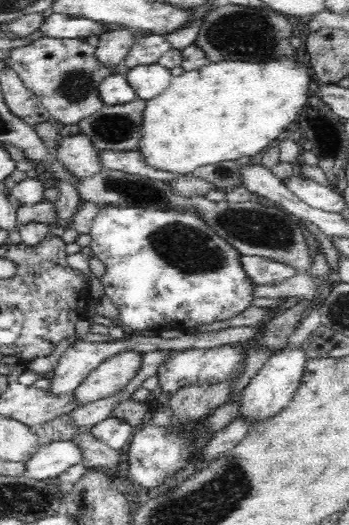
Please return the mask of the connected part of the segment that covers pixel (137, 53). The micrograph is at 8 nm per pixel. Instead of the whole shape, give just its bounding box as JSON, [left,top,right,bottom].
[124,31,171,70]

